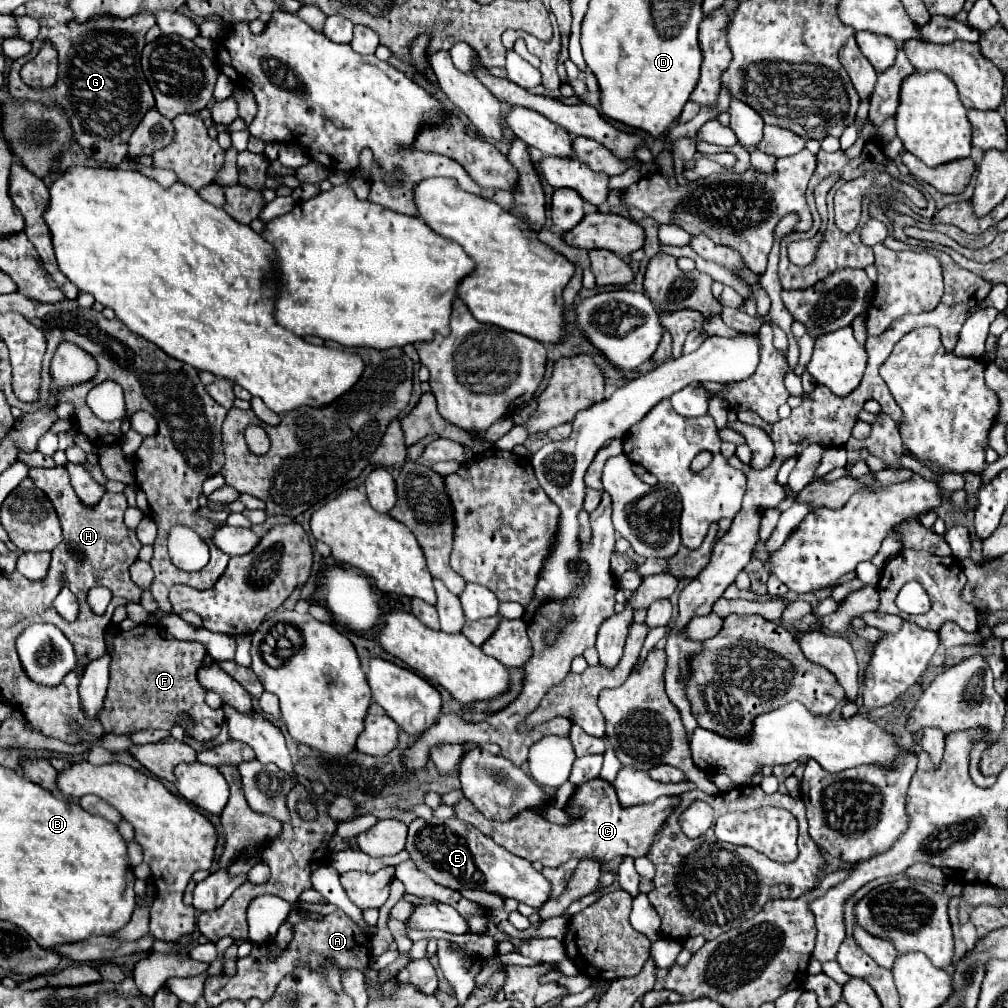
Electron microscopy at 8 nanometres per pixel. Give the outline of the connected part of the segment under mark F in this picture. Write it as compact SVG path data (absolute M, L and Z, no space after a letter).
M139 624L131 632L117 632L109 638L111 650L111 682L99 714L107 734L129 734L133 730L163 728L171 730L179 716L189 716L193 726L187 736L207 742L215 738L225 720L223 710L211 710L205 704L205 692L197 682L199 662L205 648L199 642L177 640L163 626Z

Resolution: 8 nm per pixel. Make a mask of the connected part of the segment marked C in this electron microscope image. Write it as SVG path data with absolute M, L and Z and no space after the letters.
M597 778L589 780L583 786L579 786L573 794L573 802L585 808L585 816L579 820L573 820L571 826L557 826L547 822L543 816L537 812L523 812L523 816L515 816L515 820L509 822L497 822L497 820L487 820L475 812L475 806L467 800L461 798L453 810L457 820L465 820L473 824L477 830L481 830L485 836L491 836L499 846L509 850L511 854L525 858L529 862L541 862L543 866L559 866L563 860L569 858L599 858L605 864L613 860L615 856L647 856L651 850L651 844L655 840L655 834L663 828L675 806L679 806L679 796L663 796L651 804L641 804L641 806L631 806L631 808L621 808L615 788Z

